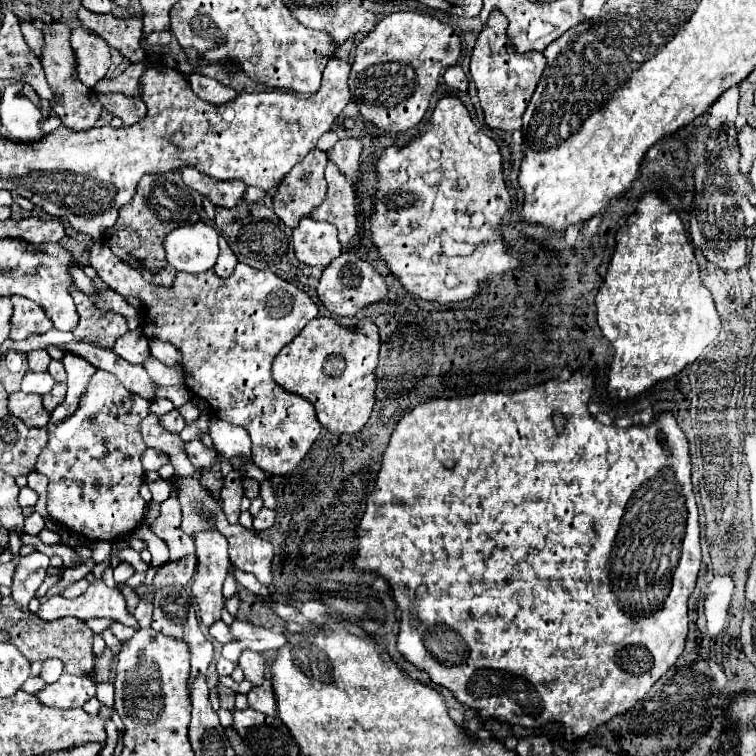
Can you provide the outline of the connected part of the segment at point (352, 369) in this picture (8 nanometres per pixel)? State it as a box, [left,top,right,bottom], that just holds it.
[273,317,379,433]

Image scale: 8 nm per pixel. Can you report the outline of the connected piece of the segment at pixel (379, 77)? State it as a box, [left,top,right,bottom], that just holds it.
[349,11,461,133]

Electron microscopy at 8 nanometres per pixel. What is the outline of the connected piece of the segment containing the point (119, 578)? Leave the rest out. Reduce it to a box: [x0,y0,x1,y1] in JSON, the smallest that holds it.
[115,563,135,583]

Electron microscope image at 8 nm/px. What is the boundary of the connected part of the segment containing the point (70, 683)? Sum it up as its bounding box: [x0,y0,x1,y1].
[37,675,95,709]

